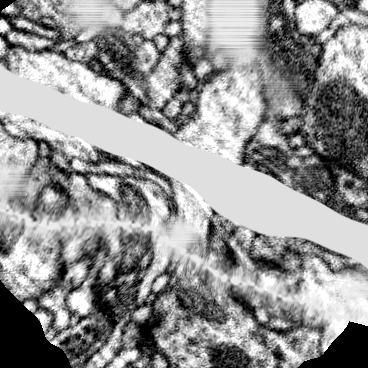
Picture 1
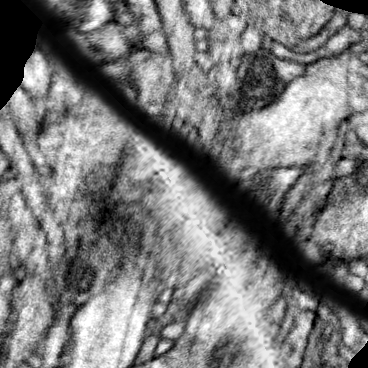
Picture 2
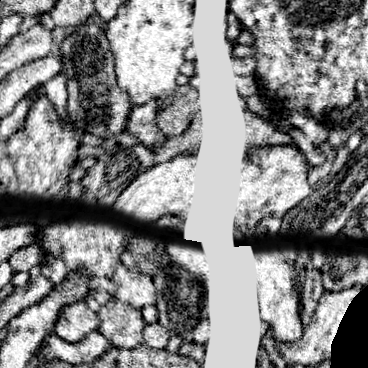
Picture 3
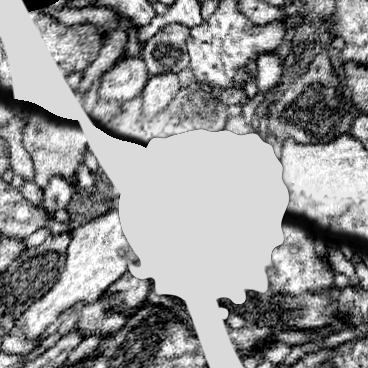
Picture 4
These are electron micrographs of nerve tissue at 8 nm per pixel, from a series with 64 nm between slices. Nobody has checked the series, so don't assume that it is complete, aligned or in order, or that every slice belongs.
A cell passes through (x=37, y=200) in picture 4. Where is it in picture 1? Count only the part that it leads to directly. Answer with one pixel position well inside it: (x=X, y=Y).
(x=146, y=53)

